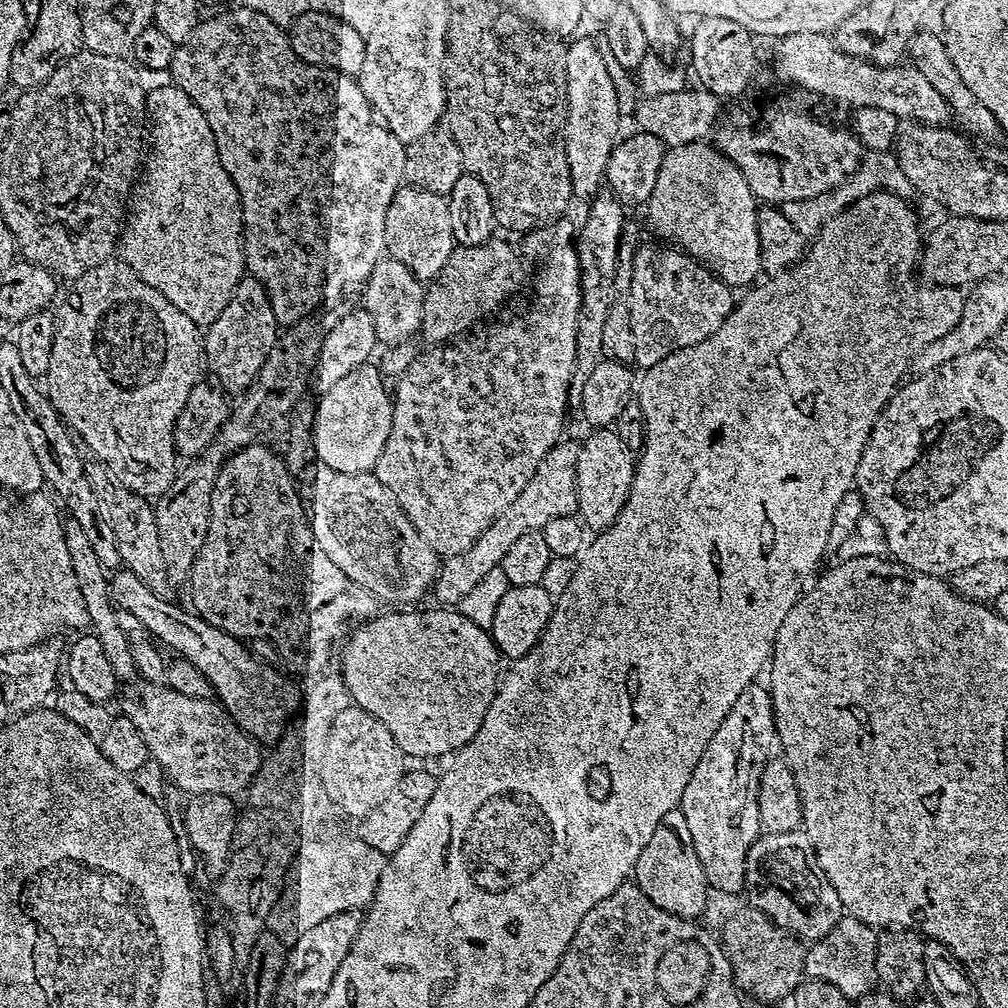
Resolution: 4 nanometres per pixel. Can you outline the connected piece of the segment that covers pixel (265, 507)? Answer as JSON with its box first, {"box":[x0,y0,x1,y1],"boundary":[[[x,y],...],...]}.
{"box":[190,442,378,674],"boundary":[[[257,442],[238,450],[220,467],[220,473],[216,479],[218,487],[214,490],[210,502],[210,526],[206,534],[206,542],[198,554],[198,558],[192,567],[190,585],[192,584],[192,604],[197,616],[207,620],[210,626],[218,626],[218,630],[226,630],[226,634],[238,636],[245,642],[252,640],[269,640],[274,647],[280,651],[280,656],[296,672],[316,672],[320,674],[325,671],[328,663],[333,663],[338,649],[348,639],[353,628],[371,620],[378,612],[378,601],[376,597],[369,594],[358,582],[346,578],[326,553],[322,546],[318,546],[318,538],[314,538],[314,530],[308,524],[308,515],[304,513],[304,502],[300,499],[297,481],[293,473],[289,472],[288,465],[284,463],[279,455],[276,456],[267,448],[267,443]]]}

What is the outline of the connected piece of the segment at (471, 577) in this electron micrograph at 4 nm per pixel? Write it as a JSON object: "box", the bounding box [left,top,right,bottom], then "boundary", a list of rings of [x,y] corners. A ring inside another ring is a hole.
{"box":[434,438,580,606],"boundary":[[[561,438],[554,447],[546,450],[546,458],[538,462],[538,470],[534,470],[534,478],[526,482],[522,494],[494,518],[494,522],[462,554],[443,557],[440,572],[436,576],[434,585],[435,603],[440,606],[458,606],[462,598],[482,581],[490,570],[500,567],[502,558],[506,558],[510,546],[522,534],[539,532],[544,529],[546,522],[554,522],[554,518],[574,516],[578,513],[578,486],[576,485],[576,467],[578,466],[578,454],[580,444],[577,441]]]}

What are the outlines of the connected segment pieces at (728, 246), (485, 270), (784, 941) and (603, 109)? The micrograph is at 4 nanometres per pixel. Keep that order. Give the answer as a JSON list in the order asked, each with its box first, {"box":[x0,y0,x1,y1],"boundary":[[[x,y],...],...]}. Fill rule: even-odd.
[{"box":[646,143,761,290],"boundary":[[[707,143],[687,144],[665,151],[662,170],[658,170],[658,182],[654,182],[654,194],[650,194],[646,211],[652,228],[661,241],[687,252],[700,263],[705,264],[723,284],[739,290],[743,284],[752,286],[761,275],[760,247],[758,246],[758,222],[756,213],[758,201],[755,194],[746,186],[746,178],[715,147]]]},{"box":[419,243,523,346],"boundary":[[[496,243],[469,248],[456,246],[441,272],[427,285],[419,335],[425,336],[429,345],[439,346],[453,338],[463,337],[481,323],[479,320],[487,312],[506,303],[523,286],[523,262],[516,257],[510,245]]]},{"box":[722,906,806,1000],"boundary":[[[743,906],[724,924],[722,943],[724,952],[732,964],[732,975],[745,993],[760,1000],[784,1000],[805,979],[804,957],[806,948],[791,932],[780,928],[762,910]]]},{"box":[564,40,622,202],"boundary":[[[575,40],[571,41],[573,44],[567,45],[566,54],[568,121],[564,131],[564,141],[566,158],[570,162],[572,195],[577,201],[588,202],[601,191],[605,183],[610,154],[616,149],[618,137],[621,135],[622,117],[614,82],[611,80],[609,61],[601,45],[599,43],[596,45],[592,40]]]}]

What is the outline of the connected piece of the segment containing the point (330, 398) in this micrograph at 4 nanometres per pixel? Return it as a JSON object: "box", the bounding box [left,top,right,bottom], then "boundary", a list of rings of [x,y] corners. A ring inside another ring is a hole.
{"box":[314,362,393,474],"boundary":[[[369,362],[358,366],[358,370],[350,370],[346,378],[339,380],[330,390],[319,397],[316,404],[316,425],[314,426],[314,442],[316,443],[316,460],[330,466],[334,470],[342,470],[346,474],[355,472],[371,472],[378,462],[378,454],[382,454],[382,446],[386,446],[386,438],[392,425],[393,397],[384,389],[386,383],[379,367]]]}

